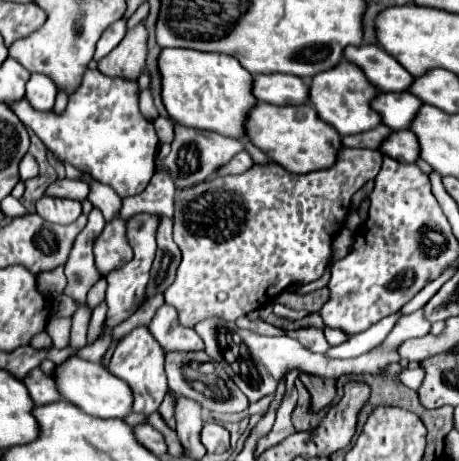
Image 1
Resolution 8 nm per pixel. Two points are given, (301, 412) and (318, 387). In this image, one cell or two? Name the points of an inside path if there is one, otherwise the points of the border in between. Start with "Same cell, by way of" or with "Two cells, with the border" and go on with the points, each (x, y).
Two cells, with the border (300, 377), (302, 384), (304, 384), (306, 390), (310, 393), (309, 411), (311, 411), (311, 413), (318, 413), (321, 410), (326, 409), (332, 403)

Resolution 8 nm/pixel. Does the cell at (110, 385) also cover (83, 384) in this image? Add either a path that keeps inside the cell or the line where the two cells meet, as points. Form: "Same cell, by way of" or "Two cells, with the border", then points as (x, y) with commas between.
Same cell, by way of (96, 390)

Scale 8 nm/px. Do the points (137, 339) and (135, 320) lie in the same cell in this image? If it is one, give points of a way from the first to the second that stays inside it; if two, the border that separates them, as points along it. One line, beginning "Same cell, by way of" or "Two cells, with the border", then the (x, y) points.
Two cells, with the border (107, 367), (112, 359), (114, 350), (116, 350), (117, 343), (124, 336), (140, 326), (148, 327)

